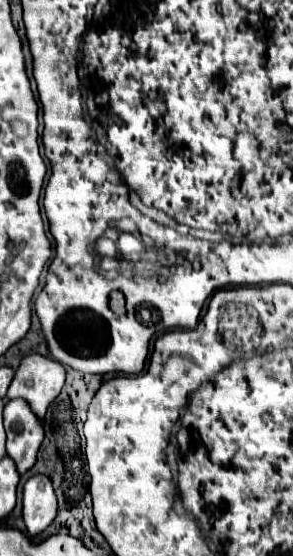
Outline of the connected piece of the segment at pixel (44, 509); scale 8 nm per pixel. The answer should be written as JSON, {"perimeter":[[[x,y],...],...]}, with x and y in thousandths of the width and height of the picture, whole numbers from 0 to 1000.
{"perimeter":[[[109,856],[82,874],[82,914],[75,932],[89,957],[102,964],[143,960],[177,935],[191,932],[191,888],[177,881],[171,860],[157,856]]]}

